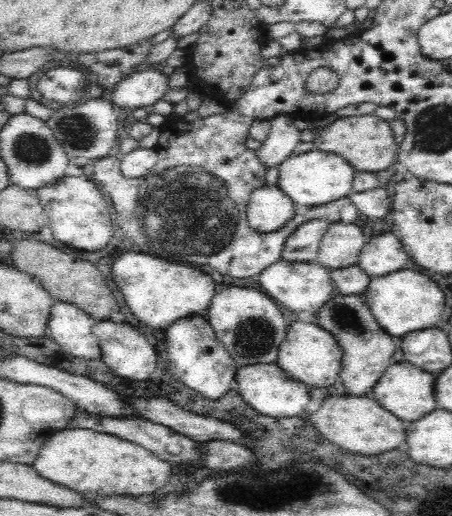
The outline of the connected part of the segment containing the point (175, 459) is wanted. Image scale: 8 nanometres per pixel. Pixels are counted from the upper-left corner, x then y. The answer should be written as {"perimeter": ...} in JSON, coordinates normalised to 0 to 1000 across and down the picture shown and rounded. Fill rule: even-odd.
{"perimeter":[[[170,793],[170,800],[162,800],[162,808],[153,808],[148,831],[166,828],[170,831],[201,831],[223,839],[250,839],[254,847],[277,847],[277,855],[292,857],[301,862],[316,862],[321,870],[338,874],[347,886],[361,893],[374,893],[387,901],[396,897],[425,897],[445,905],[445,884],[434,870],[434,857],[409,847],[381,831],[367,829],[356,822],[341,822],[336,816],[316,816],[308,808],[232,808],[212,800],[197,800],[188,795]]]}

